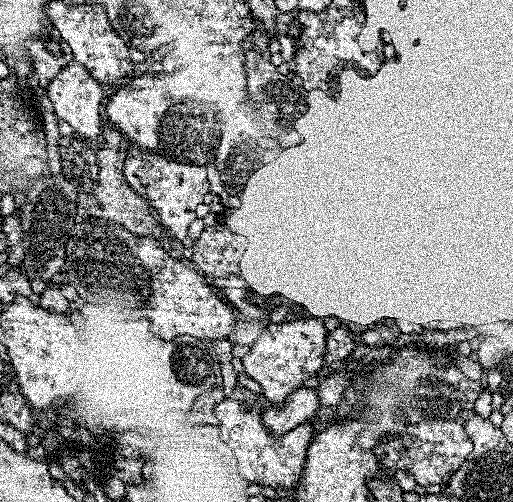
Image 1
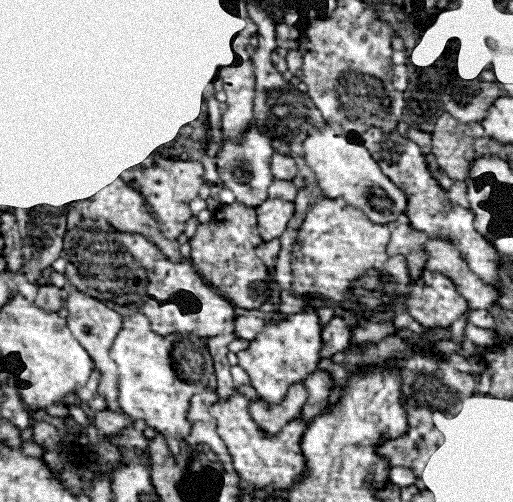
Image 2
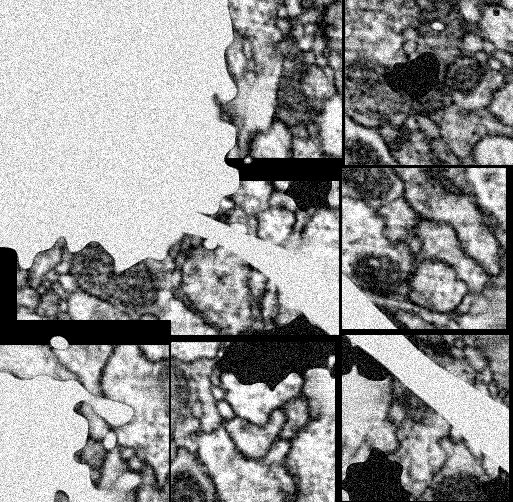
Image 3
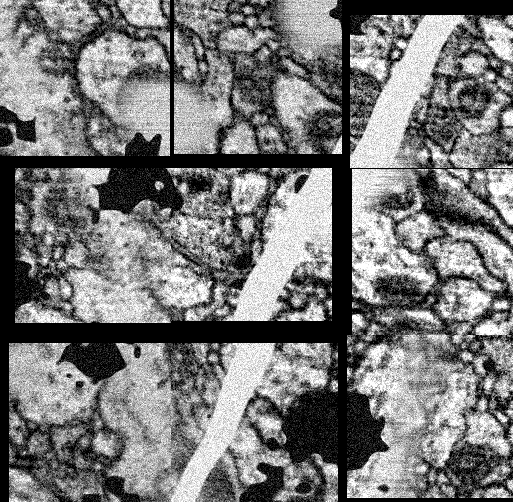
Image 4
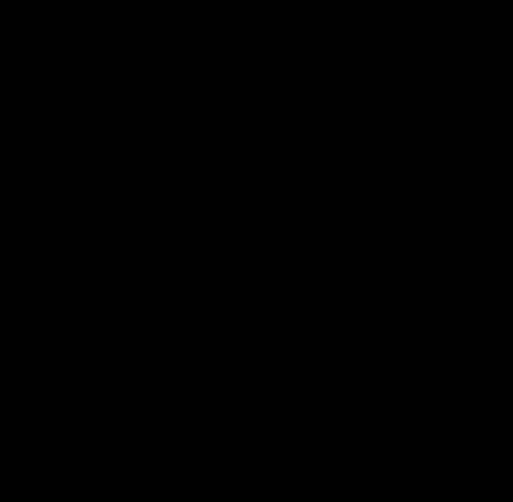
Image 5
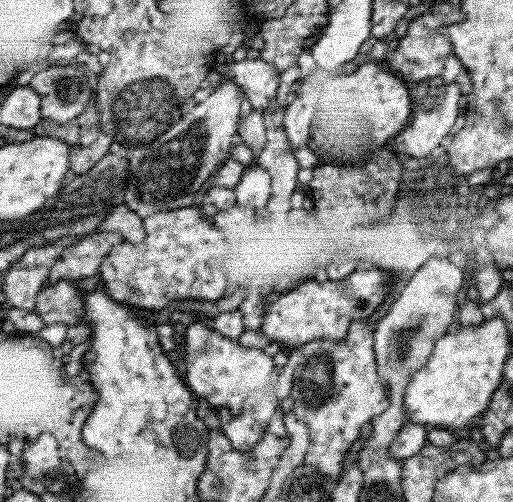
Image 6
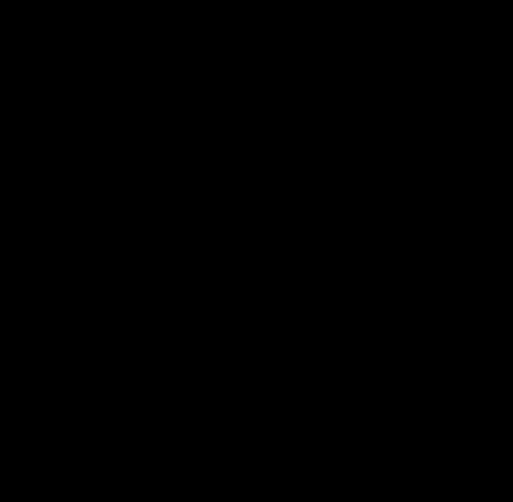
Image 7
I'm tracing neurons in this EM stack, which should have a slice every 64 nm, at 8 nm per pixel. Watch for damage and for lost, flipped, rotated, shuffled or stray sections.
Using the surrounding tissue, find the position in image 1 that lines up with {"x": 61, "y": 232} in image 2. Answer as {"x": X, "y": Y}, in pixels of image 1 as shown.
{"x": 66, "y": 237}

